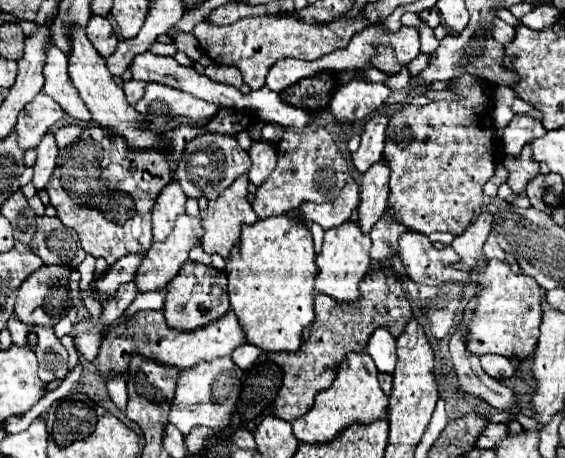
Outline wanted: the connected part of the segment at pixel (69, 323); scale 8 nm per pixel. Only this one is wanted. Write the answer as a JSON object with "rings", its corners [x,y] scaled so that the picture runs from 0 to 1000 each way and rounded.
{"rings":[[[120,681],[108,690],[104,703],[96,712],[97,731],[108,740],[113,731],[126,729],[131,703],[124,697]]]}

